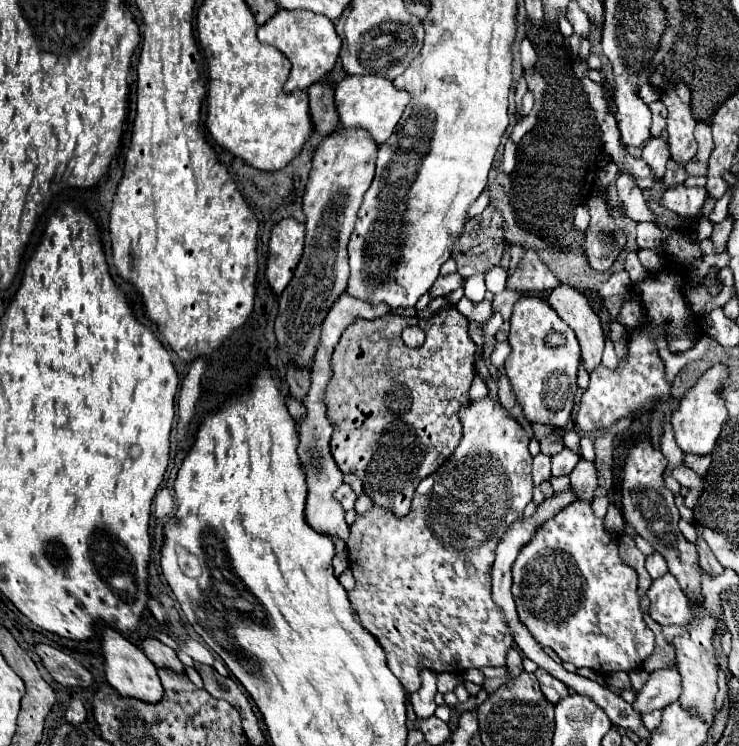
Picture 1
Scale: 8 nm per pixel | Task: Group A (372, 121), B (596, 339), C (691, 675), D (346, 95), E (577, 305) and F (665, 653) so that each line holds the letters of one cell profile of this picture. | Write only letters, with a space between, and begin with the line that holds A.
A D
B E
C
F

